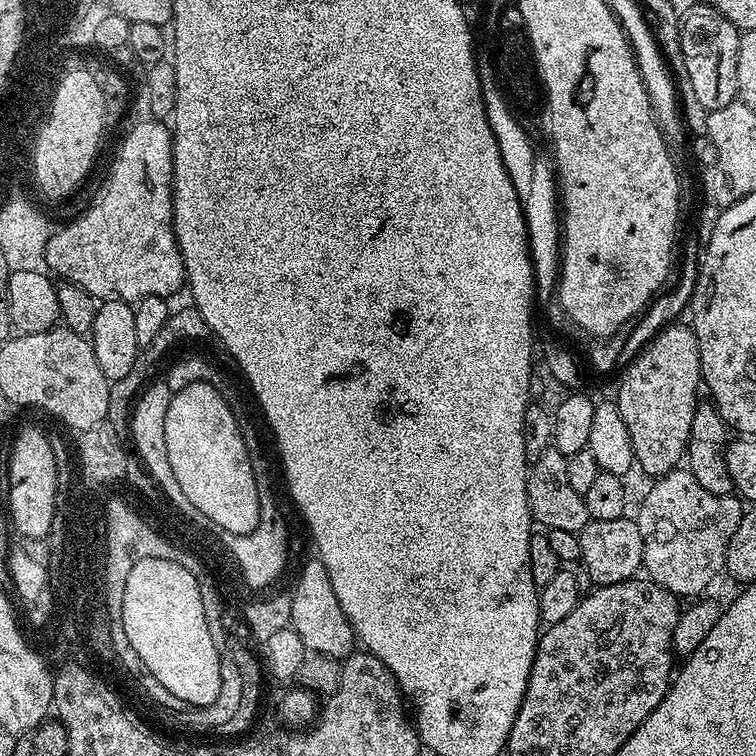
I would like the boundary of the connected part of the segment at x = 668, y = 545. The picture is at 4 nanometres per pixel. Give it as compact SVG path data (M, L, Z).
M673 470L666 475L651 481L652 489L644 496L640 509L634 513L638 530L642 534L644 547L643 571L653 584L660 584L670 590L677 598L696 598L716 580L716 575L724 572L726 546L730 546L730 538L734 530L738 530L738 522L743 518L746 508L740 496L718 496L710 494L692 477L691 471Z

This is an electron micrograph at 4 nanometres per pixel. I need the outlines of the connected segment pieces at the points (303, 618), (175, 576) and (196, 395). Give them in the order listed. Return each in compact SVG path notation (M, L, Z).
M312 558L301 570L300 577L296 580L296 589L290 592L290 599L290 627L296 631L298 638L302 638L308 652L343 658L353 651L352 627L344 616L342 606L338 606L338 596L334 594L334 586L330 586L330 574L319 558Z
M162 558L137 559L126 575L121 618L138 658L170 694L194 707L219 701L222 663L207 629L198 582L190 571Z
M191 384L186 390L172 394L169 410L166 412L166 445L170 456L170 470L182 486L182 494L196 509L222 529L235 536L250 534L260 521L260 488L256 485L256 472L252 469L252 460L248 457L248 444L244 441L242 425L236 421L228 397L214 384Z

